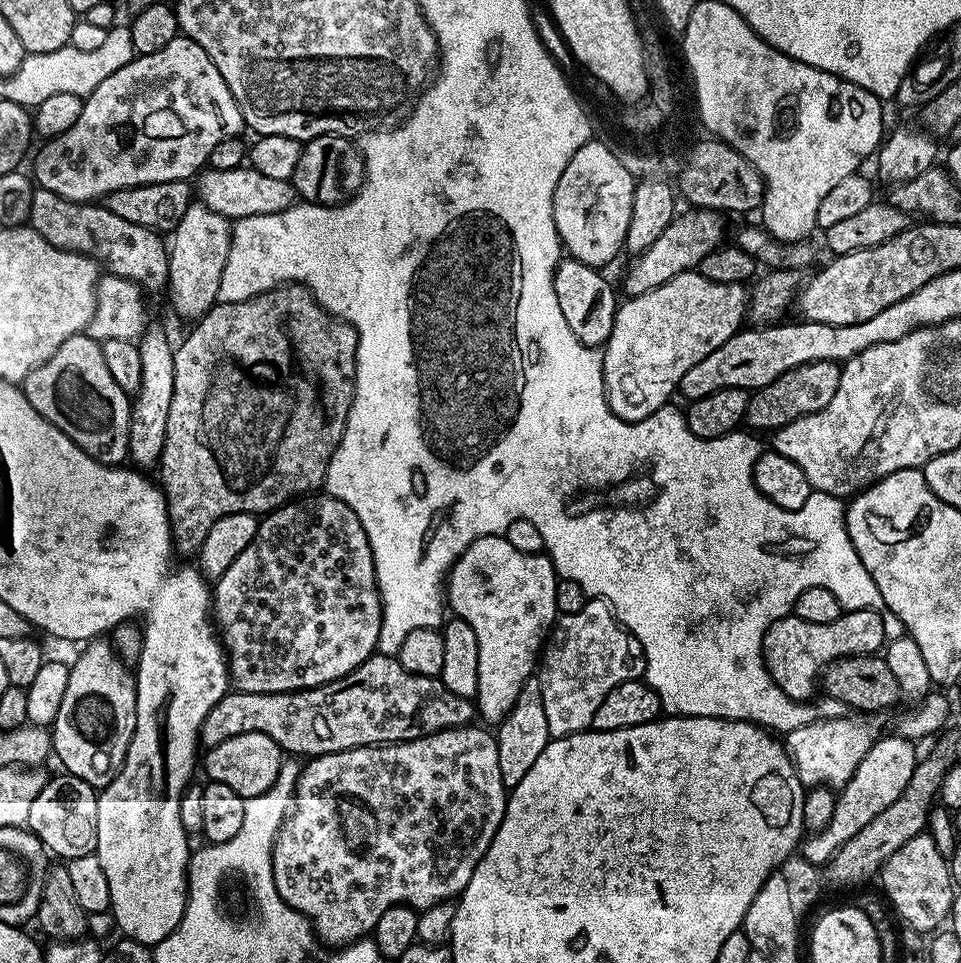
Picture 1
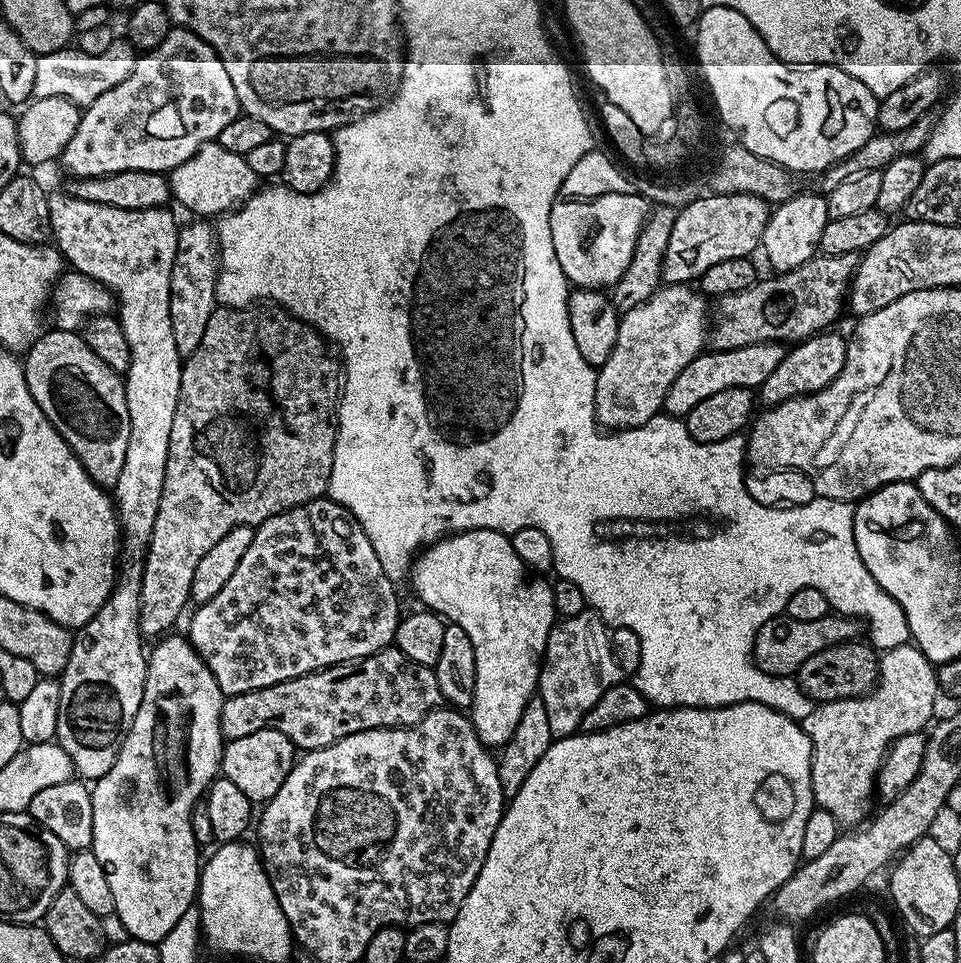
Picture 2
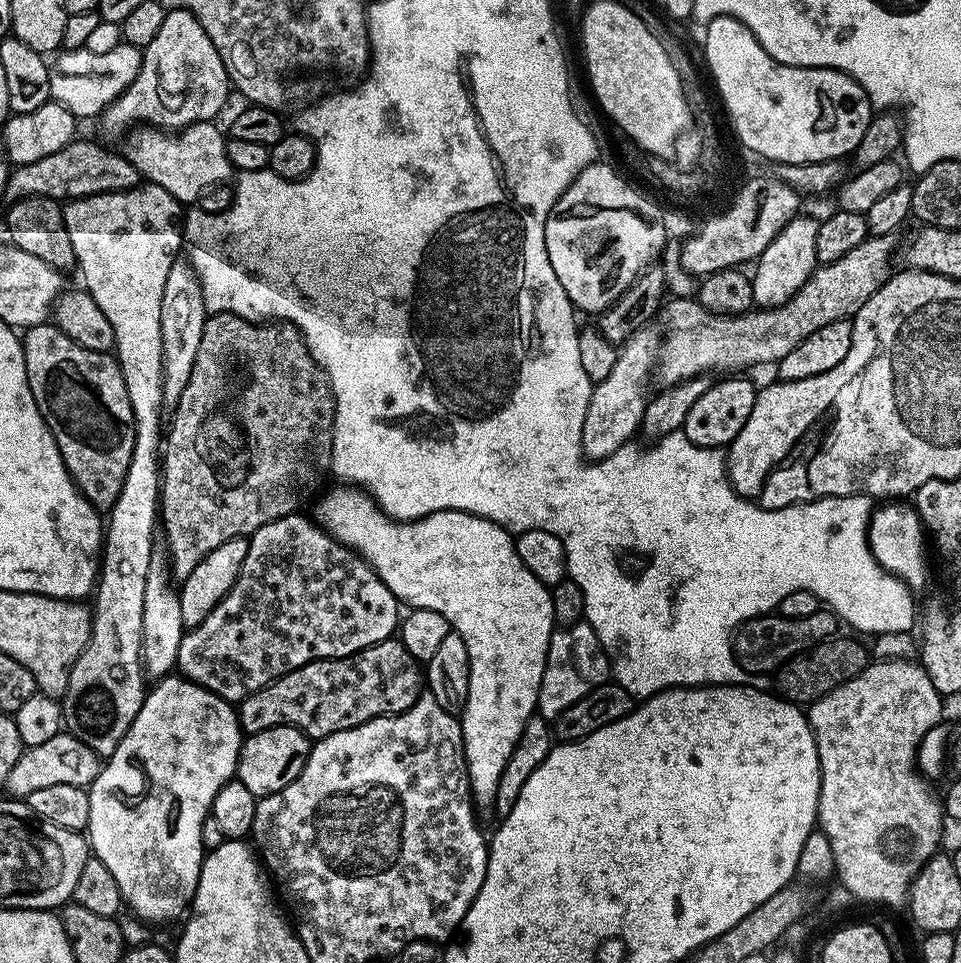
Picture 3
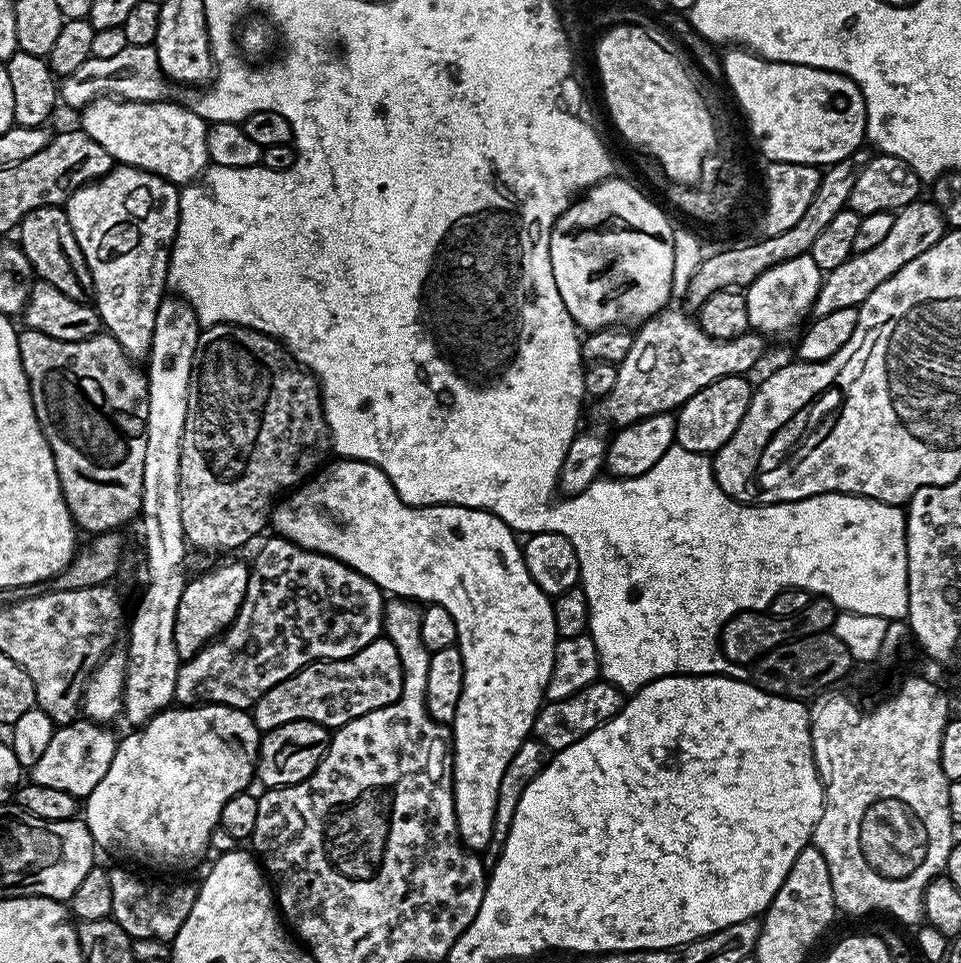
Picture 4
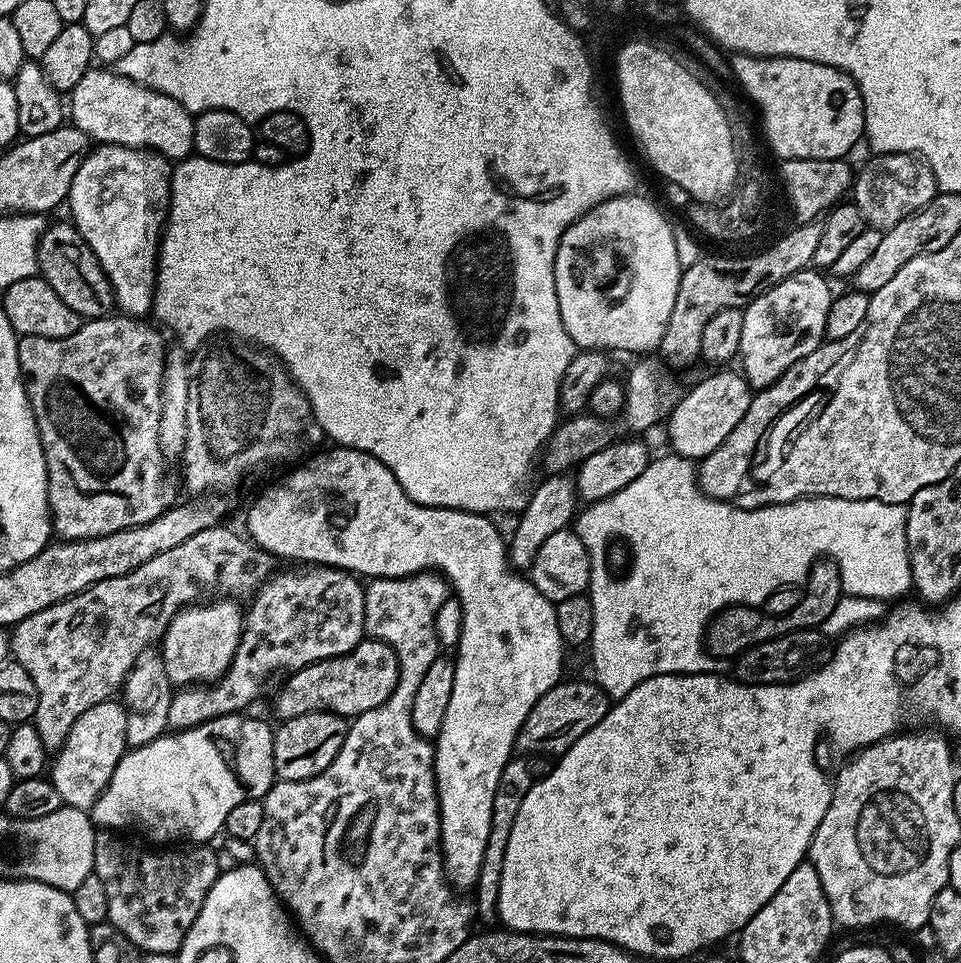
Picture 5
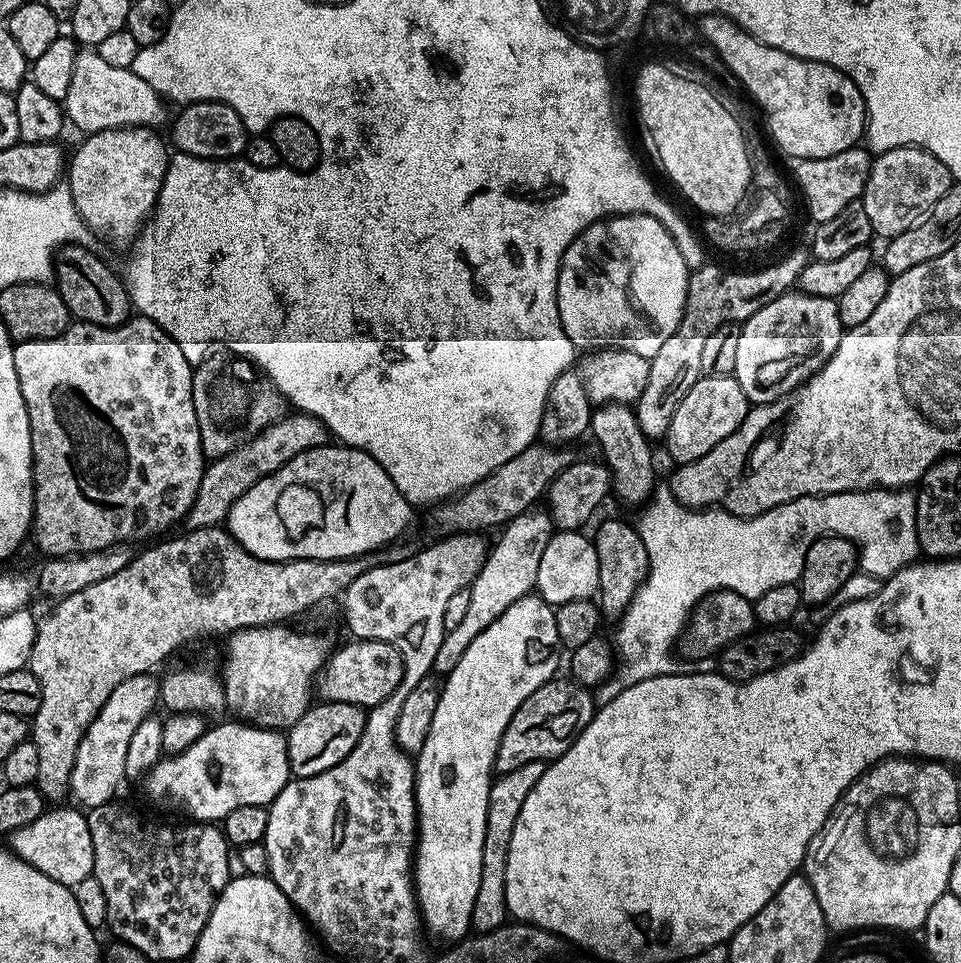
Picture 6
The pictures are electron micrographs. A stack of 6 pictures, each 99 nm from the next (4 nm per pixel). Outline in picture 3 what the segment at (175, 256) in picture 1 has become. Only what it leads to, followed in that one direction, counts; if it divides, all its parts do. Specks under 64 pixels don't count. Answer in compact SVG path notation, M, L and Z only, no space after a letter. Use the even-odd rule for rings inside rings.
M178 258L166 274L166 286L162 290L162 370L164 371L164 402L175 406L190 382L190 370L194 370L194 358L198 358L198 346L202 342L204 321L210 313L202 298L202 286L196 271L187 259Z

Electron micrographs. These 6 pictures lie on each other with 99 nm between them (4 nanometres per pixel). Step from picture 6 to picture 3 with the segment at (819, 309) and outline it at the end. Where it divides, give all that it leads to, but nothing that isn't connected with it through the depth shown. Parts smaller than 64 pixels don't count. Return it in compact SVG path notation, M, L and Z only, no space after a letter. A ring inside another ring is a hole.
M797 214L772 239L770 246L762 250L760 259L755 265L756 272L751 273L752 298L761 309L774 308L786 303L807 282L813 269L817 267L814 242L818 238L818 223L804 215Z

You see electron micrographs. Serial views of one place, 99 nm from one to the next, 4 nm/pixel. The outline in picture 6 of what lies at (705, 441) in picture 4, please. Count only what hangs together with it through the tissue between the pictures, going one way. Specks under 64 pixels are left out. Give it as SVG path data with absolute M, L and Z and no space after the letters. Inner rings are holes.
M701 375L694 386L678 402L678 410L674 410L674 418L670 418L670 430L666 437L668 452L676 459L677 465L689 464L702 454L710 454L722 438L730 438L742 426L750 405L746 394L742 394L742 386L738 386L735 375L705 376Z

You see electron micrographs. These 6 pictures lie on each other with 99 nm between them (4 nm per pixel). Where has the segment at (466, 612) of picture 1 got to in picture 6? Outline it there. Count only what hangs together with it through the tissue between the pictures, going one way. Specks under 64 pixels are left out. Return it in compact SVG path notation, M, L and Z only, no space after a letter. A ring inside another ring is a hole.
M332 447L311 448L298 453L294 458L290 458L290 462L286 462L278 470L274 470L274 474L254 482L254 486L250 486L250 490L246 490L246 494L242 494L242 498L238 498L238 502L234 502L226 521L226 530L249 554L258 557L259 560L354 560L358 556L366 556L370 552L379 552L395 545L396 539L411 526L413 505L409 504L400 493L398 486L394 486L390 474L386 474L386 470L382 470L379 462L370 454L360 452L356 448ZM529 594L522 597L502 618L494 618L470 646L466 646L466 654L458 658L458 662L443 677L440 697L438 698L438 707L434 710L434 718L430 722L430 730L426 734L426 742L421 744L418 749L418 755L415 757L416 766L416 855L414 857L414 887L416 889L416 902L420 905L420 918L422 928L429 937L437 936L440 940L447 942L459 942L469 935L472 928L472 911L474 910L474 898L478 898L478 882L482 882L482 842L486 838L486 806L490 798L490 790L494 779L494 769L496 767L496 755L498 746L502 742L502 734L506 734L506 726L510 726L510 718L534 694L534 690L541 688L547 680L553 679L557 675L556 667L560 664L560 652L562 645L558 638L558 626L556 625L556 613L553 605L544 601L538 594Z

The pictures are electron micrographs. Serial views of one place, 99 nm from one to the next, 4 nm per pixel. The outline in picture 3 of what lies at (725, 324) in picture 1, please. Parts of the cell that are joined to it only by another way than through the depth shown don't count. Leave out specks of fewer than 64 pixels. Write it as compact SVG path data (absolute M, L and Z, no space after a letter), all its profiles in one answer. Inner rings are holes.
M645 326L639 328L629 340L619 345L614 368L606 378L594 384L592 393L590 394L590 402L586 406L586 422L582 422L582 450L584 451L584 459L589 462L610 458L610 454L614 454L623 444L629 443L635 437L632 436L635 432L639 433L641 431L640 423L650 399L648 383L650 385L653 383L654 369L660 354L662 341L662 332L652 327Z

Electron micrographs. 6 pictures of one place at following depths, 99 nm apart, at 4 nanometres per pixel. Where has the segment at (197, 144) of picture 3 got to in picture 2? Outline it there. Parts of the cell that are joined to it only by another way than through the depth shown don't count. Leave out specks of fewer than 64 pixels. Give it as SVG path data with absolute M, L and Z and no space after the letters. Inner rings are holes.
M218 142L203 144L191 158L182 166L173 168L170 173L170 183L172 185L172 200L180 203L188 212L193 212L196 218L213 218L235 209L253 196L258 190L258 178L254 170L250 170L248 163L242 156L226 150Z

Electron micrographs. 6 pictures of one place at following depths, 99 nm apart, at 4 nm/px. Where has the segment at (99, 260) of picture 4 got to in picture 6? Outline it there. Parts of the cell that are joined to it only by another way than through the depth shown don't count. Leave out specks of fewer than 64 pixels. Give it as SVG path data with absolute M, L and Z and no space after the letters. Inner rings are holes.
M155 127L151 128L115 128L114 130L102 130L101 132L94 132L83 137L84 141L76 148L76 153L71 153L70 159L66 164L66 186L70 190L72 195L72 201L74 206L78 210L78 214L81 218L87 222L89 229L93 233L101 232L106 239L112 244L125 244L125 246L131 245L135 241L136 237L140 235L140 229L144 227L146 221L151 217L155 206L158 194L162 190L162 182L166 178L166 170L170 163L170 148L164 140L159 136Z

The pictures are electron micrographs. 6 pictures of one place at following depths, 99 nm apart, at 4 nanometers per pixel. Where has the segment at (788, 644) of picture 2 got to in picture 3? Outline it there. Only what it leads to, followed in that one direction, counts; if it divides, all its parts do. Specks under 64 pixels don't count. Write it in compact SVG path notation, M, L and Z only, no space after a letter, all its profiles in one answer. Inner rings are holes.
M821 610L810 614L810 618L797 620L791 620L779 614L756 616L736 629L732 637L732 653L749 674L756 674L756 672L772 674L790 658L837 635L836 624L838 625L838 617L831 610Z

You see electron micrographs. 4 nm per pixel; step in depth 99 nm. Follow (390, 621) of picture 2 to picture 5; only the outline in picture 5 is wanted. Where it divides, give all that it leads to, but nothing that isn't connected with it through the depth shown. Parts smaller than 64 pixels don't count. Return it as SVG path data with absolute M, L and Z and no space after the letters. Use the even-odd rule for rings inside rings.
M292 566L289 572L273 571L251 597L244 613L244 629L238 642L238 650L230 666L217 680L210 684L193 684L173 691L170 710L166 714L168 727L172 730L193 728L214 718L234 716L243 713L260 696L264 683L275 672L304 668L319 660L329 660L335 656L354 650L365 639L364 631L364 590L365 585L353 573L342 568L327 566Z

